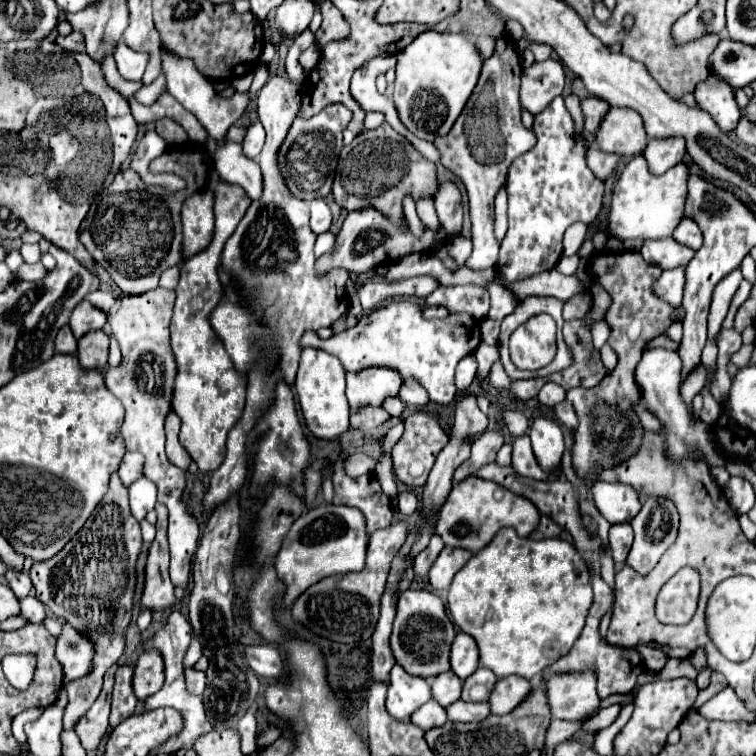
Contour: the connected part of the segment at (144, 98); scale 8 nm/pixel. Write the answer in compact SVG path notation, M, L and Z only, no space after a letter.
M164 73L152 85L144 85L138 93L134 93L134 97L144 105L152 105L162 93L166 93L166 77L164 77Z

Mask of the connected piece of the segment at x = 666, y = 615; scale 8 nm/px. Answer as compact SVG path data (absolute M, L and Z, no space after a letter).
M684 567L662 587L656 603L658 619L670 619L672 625L686 625L696 613L698 593L698 571L692 567Z

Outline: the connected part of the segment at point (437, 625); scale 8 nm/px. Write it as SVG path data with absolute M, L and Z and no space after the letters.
M406 589L400 593L398 611L392 631L392 653L398 665L418 677L434 677L450 669L450 645L454 641L454 625L446 617L444 603L430 591Z

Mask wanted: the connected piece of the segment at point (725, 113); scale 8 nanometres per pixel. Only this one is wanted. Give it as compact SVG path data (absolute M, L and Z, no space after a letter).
M710 75L706 81L698 83L694 89L694 97L700 109L710 113L714 123L726 133L734 131L738 119L740 119L740 109L734 99L734 89L730 85L722 83L716 75Z

